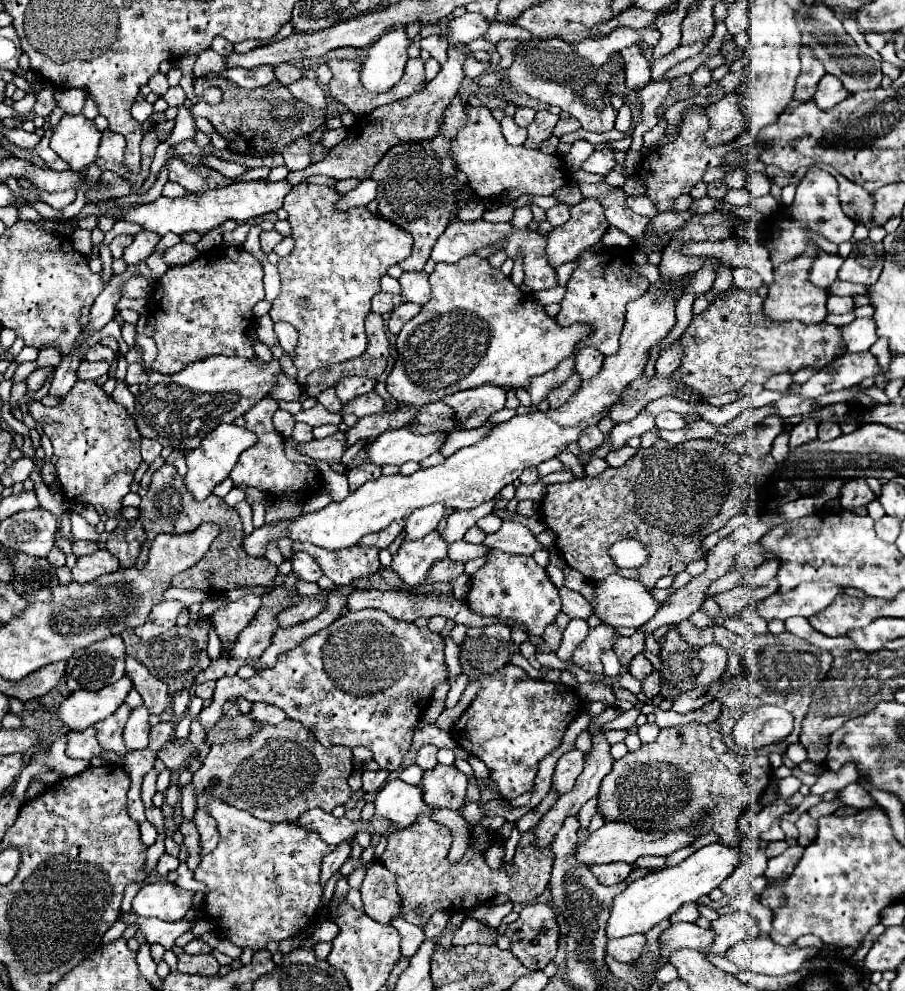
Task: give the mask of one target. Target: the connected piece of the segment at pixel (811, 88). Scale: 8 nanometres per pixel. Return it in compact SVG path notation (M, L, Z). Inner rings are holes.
M808 49L800 51L800 59L802 59L802 73L796 81L794 99L796 101L808 101L808 99L812 99L812 93L816 91L818 79L824 75L824 67L820 65L820 61L816 61L812 57L812 53L808 53Z

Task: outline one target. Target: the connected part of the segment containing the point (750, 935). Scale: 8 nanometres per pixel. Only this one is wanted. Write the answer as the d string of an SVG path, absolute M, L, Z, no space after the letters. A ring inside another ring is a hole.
M742 911L716 919L712 923L712 929L714 929L716 937L704 953L712 953L712 955L720 955L720 957L726 955L726 951L732 945L736 945L744 939L754 939L760 935L760 929L758 929L754 917L748 913L742 913Z

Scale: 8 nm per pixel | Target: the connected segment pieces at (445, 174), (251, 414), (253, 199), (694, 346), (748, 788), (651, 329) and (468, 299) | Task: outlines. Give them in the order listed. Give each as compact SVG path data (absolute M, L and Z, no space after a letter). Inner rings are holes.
M454 97L450 107L444 111L444 125L442 125L442 131L438 137L434 137L432 141L424 141L424 143L408 143L408 145L392 147L382 157L382 161L376 165L376 169L372 173L372 179L376 179L380 183L378 195L376 195L378 213L384 219L388 219L390 223L396 223L398 227L406 229L414 237L412 255L398 263L404 271L422 271L424 269L426 261L430 259L430 251L432 251L432 245L436 243L436 237L440 237L440 233L444 231L444 225L448 225L448 221L454 215L454 209L456 209L456 199L454 199L454 195L456 195L456 185L454 185L456 167L452 165L452 153L448 153L448 149L450 149L452 137L456 135L456 129L460 129L460 125L464 125L464 105L466 105L464 99Z
M264 397L250 411L244 413L244 419L246 419L244 427L248 431L256 433L258 441L256 441L254 447L246 449L240 455L236 467L230 473L230 479L234 481L234 485L246 483L246 485L256 487L256 489L260 489L260 491L264 491L264 493L268 493L272 497L304 503L314 495L310 491L318 493L318 489L320 489L320 471L318 471L316 465L294 463L294 461L286 459L286 455L284 455L284 439L272 425L272 415L274 415L276 409L278 409L278 403L272 397Z
M238 181L230 187L222 187L216 191L206 191L202 195L188 195L182 199L168 199L168 197L158 197L152 203L140 205L140 207L132 207L128 209L126 215L122 215L118 209L106 211L108 215L116 217L116 219L124 219L130 223L138 223L148 231L154 231L158 235L166 235L168 231L172 233L188 233L188 231L210 231L214 227L218 227L220 223L234 219L236 223L246 223L250 217L260 217L264 213L270 211L278 211L282 207L282 201L286 197L286 193L292 189L292 185L288 181L278 181L278 183L270 183L270 181Z
M730 289L708 305L700 315L692 315L692 323L678 341L684 349L680 359L680 381L696 389L702 397L722 395L724 391L738 391L746 383L766 383L778 373L796 373L800 369L822 369L834 357L842 355L846 345L838 327L828 323L806 325L800 321L772 321L760 315L760 295L756 289Z
M716 721L708 725L688 723L672 729L662 729L656 741L642 743L640 749L628 751L622 759L614 761L612 773L608 773L600 787L600 811L608 821L624 821L638 825L638 829L682 829L692 825L692 817L700 809L708 809L708 817L700 819L698 835L718 833L720 843L738 845L738 817L748 809L748 805L764 793L768 787L772 769L768 757L740 757L734 755L724 743L720 725Z
M690 275L678 277L676 281L672 279L664 283L662 289L652 289L650 293L644 293L640 299L630 301L626 305L628 313L620 337L620 349L604 359L604 365L598 371L598 375L590 377L588 381L582 379L580 387L558 409L550 407L548 411L516 415L506 423L494 425L494 429L490 429L490 433L484 439L456 451L452 457L444 459L444 463L436 467L418 469L410 477L382 475L376 481L368 481L340 503L330 503L328 507L316 513L298 517L296 521L280 521L278 525L264 525L260 529L254 529L254 533L244 537L242 541L244 551L252 557L264 557L266 545L272 539L280 539L284 531L288 531L292 541L308 541L324 549L344 549L356 545L368 533L386 529L394 519L410 517L410 513L418 507L442 503L454 509L472 509L494 499L500 493L500 489L514 483L526 467L536 467L556 457L560 451L566 449L566 445L576 443L584 429L598 425L600 419L606 417L608 411L604 409L620 401L622 391L642 375L652 347L658 345L676 325L676 291L684 293L688 279ZM660 295L664 295L664 301L656 303Z
M478 255L460 259L458 263L436 263L430 275L432 299L422 307L422 311L412 317L396 337L398 359L392 373L386 379L388 393L406 405L428 405L440 401L446 395L478 387L482 383L494 383L500 387L522 389L530 377L542 375L558 367L560 361L574 355L576 347L592 333L592 325L576 323L560 327L554 317L550 317L542 305L526 295L496 267Z

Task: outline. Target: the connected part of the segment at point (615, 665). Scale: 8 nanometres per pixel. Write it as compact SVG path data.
M612 649L602 651L600 659L602 659L602 665L604 665L604 675L614 677L614 675L620 673L620 661L618 661L618 657L616 657L616 653Z

